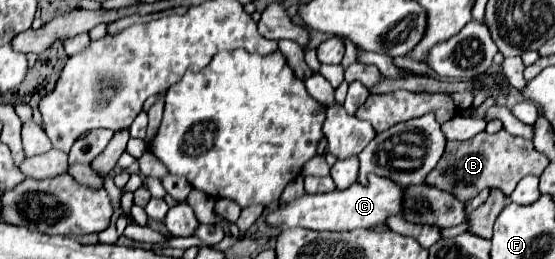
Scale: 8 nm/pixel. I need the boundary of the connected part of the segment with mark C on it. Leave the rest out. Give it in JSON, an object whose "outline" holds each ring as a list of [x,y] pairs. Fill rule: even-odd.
{"outline":[[[370,175],[368,185],[354,183],[348,189],[334,189],[322,195],[302,195],[276,211],[266,215],[266,225],[270,227],[304,227],[312,231],[352,231],[352,229],[372,229],[384,225],[388,217],[400,215],[400,197],[402,189],[390,179]]]}

